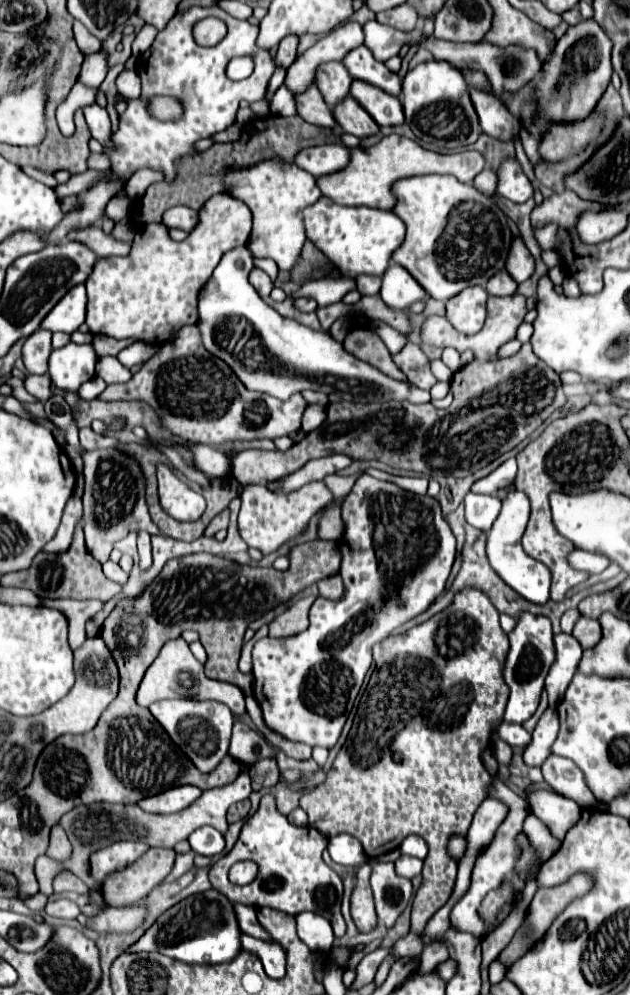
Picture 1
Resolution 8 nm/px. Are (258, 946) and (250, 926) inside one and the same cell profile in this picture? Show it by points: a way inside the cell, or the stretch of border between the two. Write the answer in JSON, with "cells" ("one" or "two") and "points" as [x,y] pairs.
{"cells":"two","points":[[241,932],[246,933],[246,935],[251,935],[256,939],[270,941]]}

